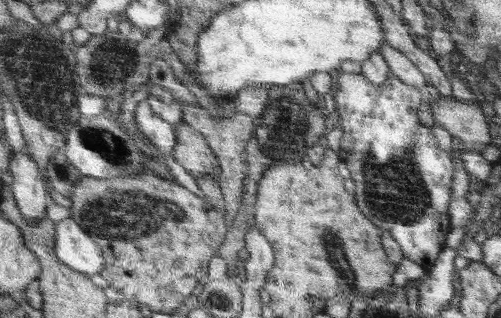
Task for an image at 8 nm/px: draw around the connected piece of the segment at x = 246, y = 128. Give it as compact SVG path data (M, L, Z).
M180 102L181 111L183 111L183 122L198 131L210 146L210 150L214 152L214 156L218 158L220 179L218 181L219 188L222 190L223 198L225 199L226 221L232 225L234 216L238 213L240 207L241 190L244 186L244 179L247 172L246 159L242 158L242 153L245 152L245 144L251 139L254 132L254 119L242 113L230 118L214 119L204 109L188 105L188 103Z

